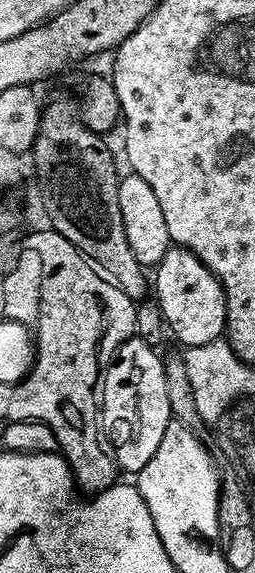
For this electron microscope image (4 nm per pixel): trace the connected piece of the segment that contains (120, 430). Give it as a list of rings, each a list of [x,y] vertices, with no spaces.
[[[133,337],[121,345],[111,363],[107,364],[102,375],[102,390],[99,392],[98,422],[102,428],[103,438],[110,448],[110,454],[121,472],[138,473],[154,457],[158,445],[162,442],[162,433],[166,433],[166,425],[173,422],[170,400],[166,394],[166,373],[164,359],[157,348],[146,341]]]

